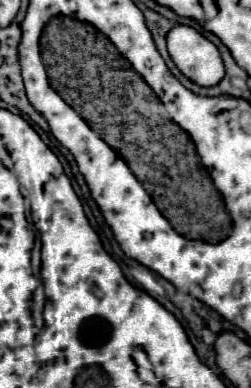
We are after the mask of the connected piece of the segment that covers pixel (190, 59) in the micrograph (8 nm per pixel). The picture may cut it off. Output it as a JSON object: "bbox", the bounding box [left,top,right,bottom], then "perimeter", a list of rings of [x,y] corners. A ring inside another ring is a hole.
{"bbox":[167,26,225,86],"perimeter":[[[173,26],[167,48],[175,66],[197,86],[217,86],[225,76],[221,54],[213,42],[191,26]]]}

